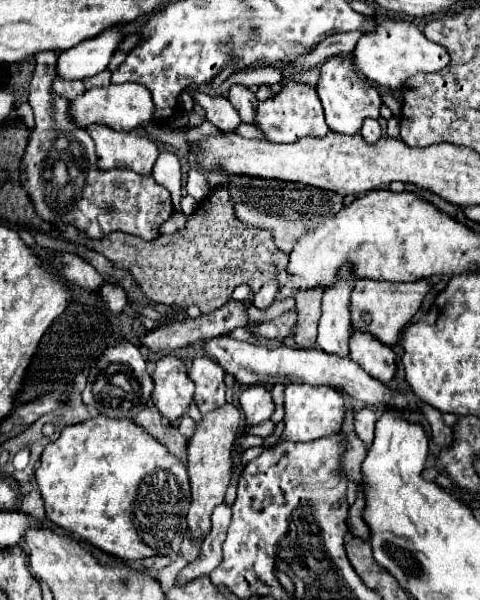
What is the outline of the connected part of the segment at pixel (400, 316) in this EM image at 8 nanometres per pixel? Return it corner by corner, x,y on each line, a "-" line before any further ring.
361,278
351,294
351,324
369,330
381,342
393,346
399,340
401,330
409,324
413,314
419,310
423,296
427,294
427,280
417,282
381,282
371,278

